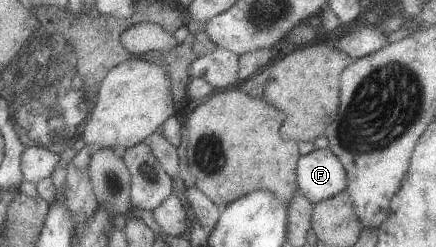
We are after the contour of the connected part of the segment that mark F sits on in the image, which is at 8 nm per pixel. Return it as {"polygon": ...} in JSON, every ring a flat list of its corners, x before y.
{"polygon":[[314,150,297,160,296,184,300,194,313,204,342,192,346,175,329,150]]}

